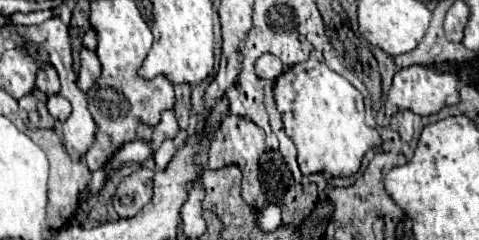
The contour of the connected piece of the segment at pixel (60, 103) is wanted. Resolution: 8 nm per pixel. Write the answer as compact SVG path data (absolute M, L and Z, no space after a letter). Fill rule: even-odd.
M50 95L48 97L48 111L50 111L50 115L54 119L58 119L58 121L64 123L70 117L70 113L72 113L72 105L62 95Z

